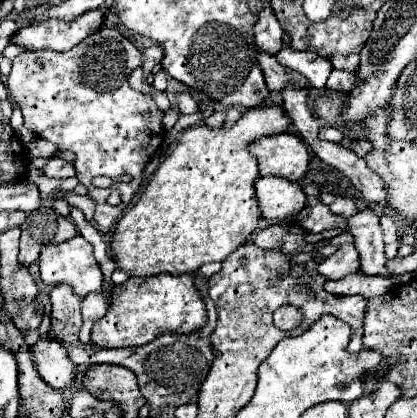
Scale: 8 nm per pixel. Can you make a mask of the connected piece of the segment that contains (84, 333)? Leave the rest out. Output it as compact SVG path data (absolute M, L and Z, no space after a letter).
M104 286L102 292L92 292L84 298L84 302L82 302L84 326L80 330L80 342L82 344L94 346L92 340L90 340L90 330L92 330L92 324L106 314L106 310L108 310L108 306L106 306L106 286Z

